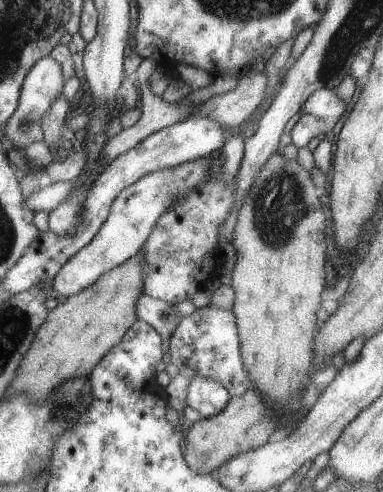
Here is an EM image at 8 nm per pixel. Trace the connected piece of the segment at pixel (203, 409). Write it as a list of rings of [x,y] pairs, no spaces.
[[[191,378],[186,391],[186,405],[195,409],[203,418],[218,414],[230,398],[227,390],[211,378]]]

